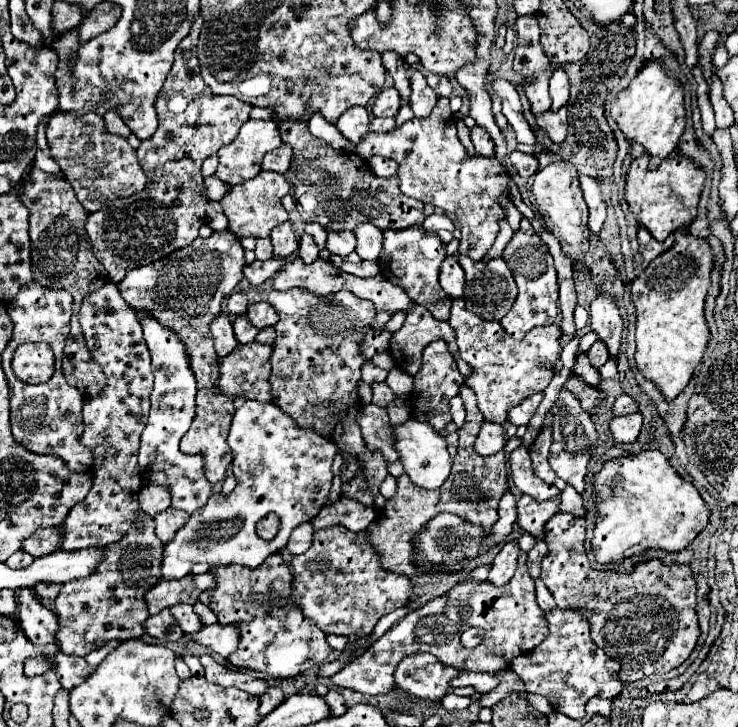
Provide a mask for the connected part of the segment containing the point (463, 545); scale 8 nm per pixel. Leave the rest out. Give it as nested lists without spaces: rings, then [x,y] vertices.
[[[506,490],[506,494],[500,498],[500,518],[498,522],[492,526],[492,530],[486,534],[486,532],[478,532],[478,526],[472,526],[468,522],[464,522],[460,516],[454,516],[454,514],[438,514],[436,518],[432,518],[428,522],[428,526],[422,530],[422,534],[418,536],[418,552],[414,554],[414,562],[432,562],[432,564],[438,564],[442,566],[442,570],[458,570],[462,568],[462,562],[464,560],[470,560],[474,558],[476,554],[488,550],[490,546],[506,540],[506,536],[512,532],[512,524],[516,522],[518,518],[518,512],[516,512],[516,496]]]

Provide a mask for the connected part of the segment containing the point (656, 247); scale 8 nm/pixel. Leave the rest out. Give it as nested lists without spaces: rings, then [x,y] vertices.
[[[638,230],[638,242],[640,242],[640,252],[642,252],[644,260],[650,262],[674,244],[674,236],[668,236],[664,242],[654,242],[654,238],[650,238],[650,234],[646,234],[646,230]]]

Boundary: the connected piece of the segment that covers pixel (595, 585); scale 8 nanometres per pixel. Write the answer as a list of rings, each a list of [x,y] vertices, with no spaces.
[[[556,514],[546,524],[546,544],[548,554],[542,560],[542,582],[548,586],[556,598],[558,608],[574,606],[582,610],[590,622],[590,636],[598,648],[602,648],[610,658],[618,660],[622,670],[622,682],[634,682],[650,674],[664,674],[680,666],[696,646],[700,636],[698,618],[696,618],[696,580],[692,576],[690,564],[664,564],[662,560],[644,560],[634,566],[628,574],[618,574],[614,570],[594,570],[588,566],[588,556],[584,550],[586,520],[570,514]]]

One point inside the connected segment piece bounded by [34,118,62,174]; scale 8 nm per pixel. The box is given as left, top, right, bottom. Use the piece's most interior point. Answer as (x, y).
(44, 161)

